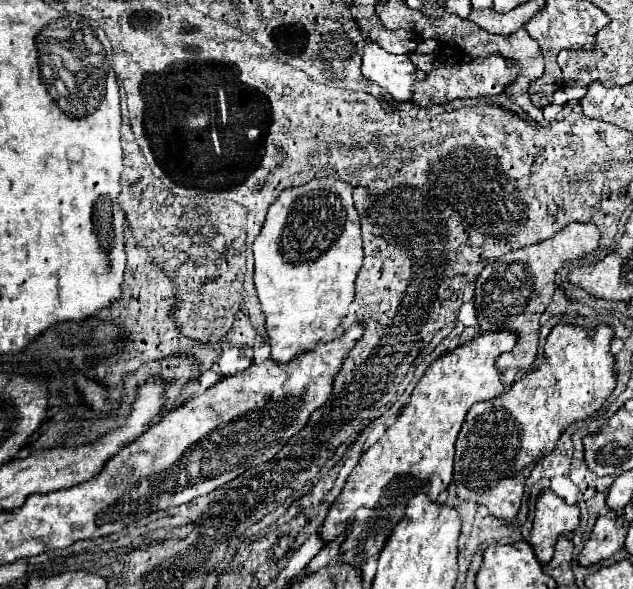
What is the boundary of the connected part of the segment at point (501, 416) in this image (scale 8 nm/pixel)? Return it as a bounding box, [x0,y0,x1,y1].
[454,324,616,522]

